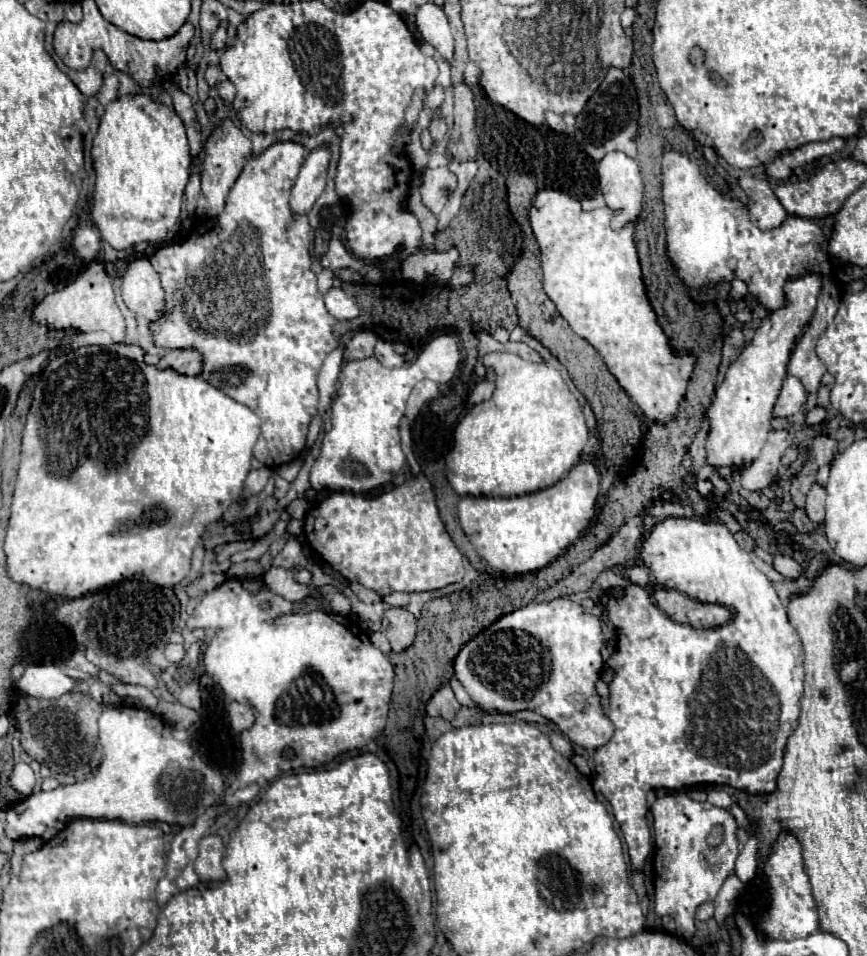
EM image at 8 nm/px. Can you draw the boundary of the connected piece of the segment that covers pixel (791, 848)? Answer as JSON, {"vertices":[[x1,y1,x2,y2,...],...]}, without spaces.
{"vertices":[[784,829,772,843,768,859,758,867,756,883,750,883,746,887,736,907,738,913,746,915,756,931,760,931,768,939,804,939,820,929,818,909,812,897,808,875,804,871,802,847,792,831]]}

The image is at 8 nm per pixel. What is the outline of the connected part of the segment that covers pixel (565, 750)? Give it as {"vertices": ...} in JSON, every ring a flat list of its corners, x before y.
{"vertices":[[552,733,552,735,550,735,550,741,552,741,552,747,554,747,558,753,562,753,564,757,572,757,574,749,572,749,572,745,570,745,560,733]]}

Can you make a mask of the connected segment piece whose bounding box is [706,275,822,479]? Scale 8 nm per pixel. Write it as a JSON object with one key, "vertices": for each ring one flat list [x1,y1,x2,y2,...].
{"vertices":[[808,275,808,277,800,277,800,279,788,279,784,285,786,291,786,299,790,299,784,309,778,309,774,313,768,313,768,317,762,321,760,329,756,331,756,335,752,337,752,341,744,347,744,351,740,353,740,357,728,367,724,381,716,387,716,393,712,397,710,407,706,409,706,419,710,423,708,429,708,439,706,439,706,461,708,465,712,465,718,475,722,479,732,479,736,473,748,469,748,465,752,465,752,461,760,455,768,431,770,431,770,421,772,421,772,407,774,401,780,393,782,387,782,379,786,377,786,363,790,359,790,351,796,343,796,339,802,335,804,325,810,321,810,317,814,315,814,307,816,307,816,297,820,291,822,279,820,275]]}

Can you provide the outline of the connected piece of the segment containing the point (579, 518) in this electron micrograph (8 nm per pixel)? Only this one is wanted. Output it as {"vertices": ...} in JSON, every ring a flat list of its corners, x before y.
{"vertices":[[590,461,578,463,556,485,522,497,462,497,458,517,464,533,482,557,506,577,530,573,560,557,590,525,596,511,600,475]]}

